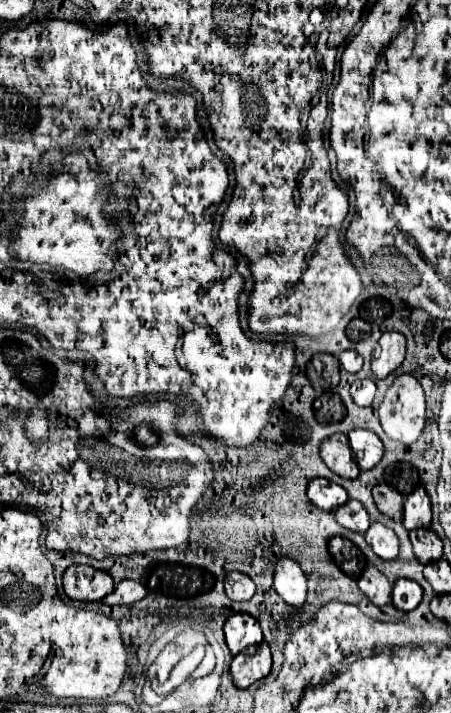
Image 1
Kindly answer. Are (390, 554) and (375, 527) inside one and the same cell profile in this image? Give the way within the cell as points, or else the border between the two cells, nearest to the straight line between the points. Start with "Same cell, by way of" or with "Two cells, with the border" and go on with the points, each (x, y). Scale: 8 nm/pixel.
Same cell, by way of (390, 550)

